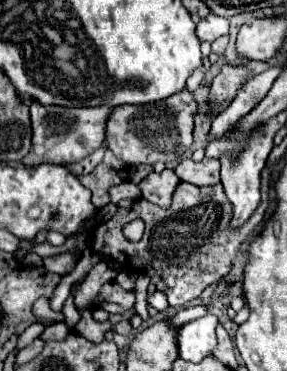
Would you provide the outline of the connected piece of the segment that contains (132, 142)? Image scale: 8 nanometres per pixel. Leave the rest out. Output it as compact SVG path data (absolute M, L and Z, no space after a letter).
M188 90L166 100L140 106L116 106L106 120L106 144L124 164L154 164L180 160L192 144L196 100Z

